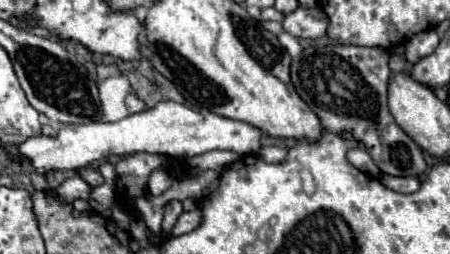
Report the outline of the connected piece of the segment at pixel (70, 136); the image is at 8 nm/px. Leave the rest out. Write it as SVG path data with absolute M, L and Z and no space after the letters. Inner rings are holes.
M162 101L144 113L128 115L116 123L86 123L86 125L64 125L58 131L58 137L30 137L18 145L18 153L32 161L34 171L50 169L78 169L86 167L92 161L104 161L108 157L134 155L136 151L148 151L158 155L168 155L170 159L188 159L202 155L206 151L234 151L238 155L258 153L262 133L244 123L216 113L192 111L186 105L174 101Z

